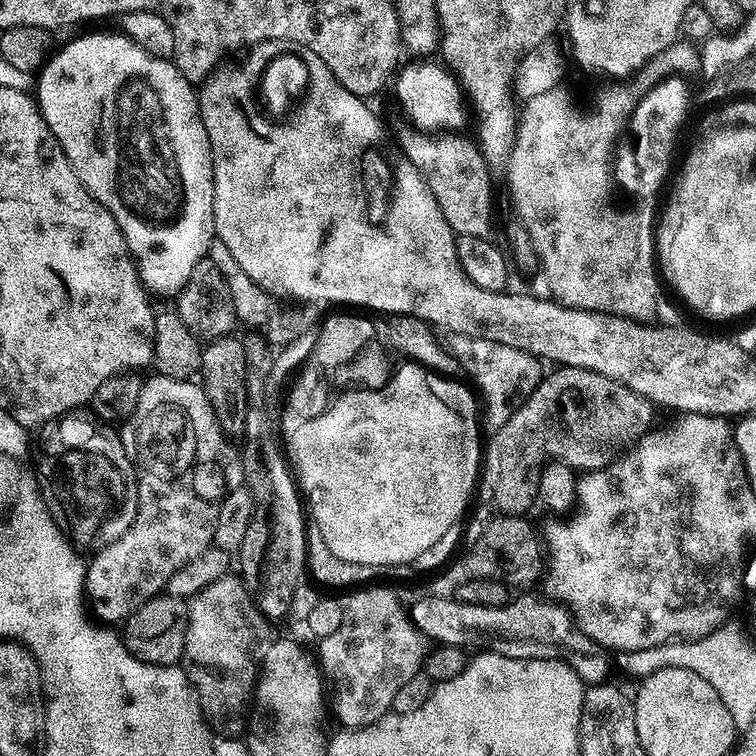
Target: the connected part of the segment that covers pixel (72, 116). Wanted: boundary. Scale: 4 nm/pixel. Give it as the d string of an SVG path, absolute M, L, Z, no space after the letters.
M88 32L77 40L69 42L65 48L57 47L48 57L47 64L40 69L38 79L34 84L34 99L40 106L40 113L46 118L46 126L58 138L70 166L74 166L74 174L86 186L89 194L109 212L118 222L122 230L122 238L128 247L128 255L132 257L136 272L140 276L140 283L144 285L149 293L157 292L160 296L171 297L179 293L180 289L190 278L194 266L198 261L209 255L212 241L216 234L214 226L214 166L212 165L212 147L210 138L206 134L206 126L200 117L200 98L193 81L177 70L172 60L159 60L146 50L142 50L130 37L113 32Z

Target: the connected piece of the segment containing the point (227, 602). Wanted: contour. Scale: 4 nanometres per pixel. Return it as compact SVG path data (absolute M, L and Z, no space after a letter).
M232 574L210 582L210 586L191 597L187 605L188 625L182 655L184 673L198 694L208 727L219 736L243 737L246 732L244 707L247 704L249 707L253 699L258 675L256 639L265 617L254 607L248 589Z

